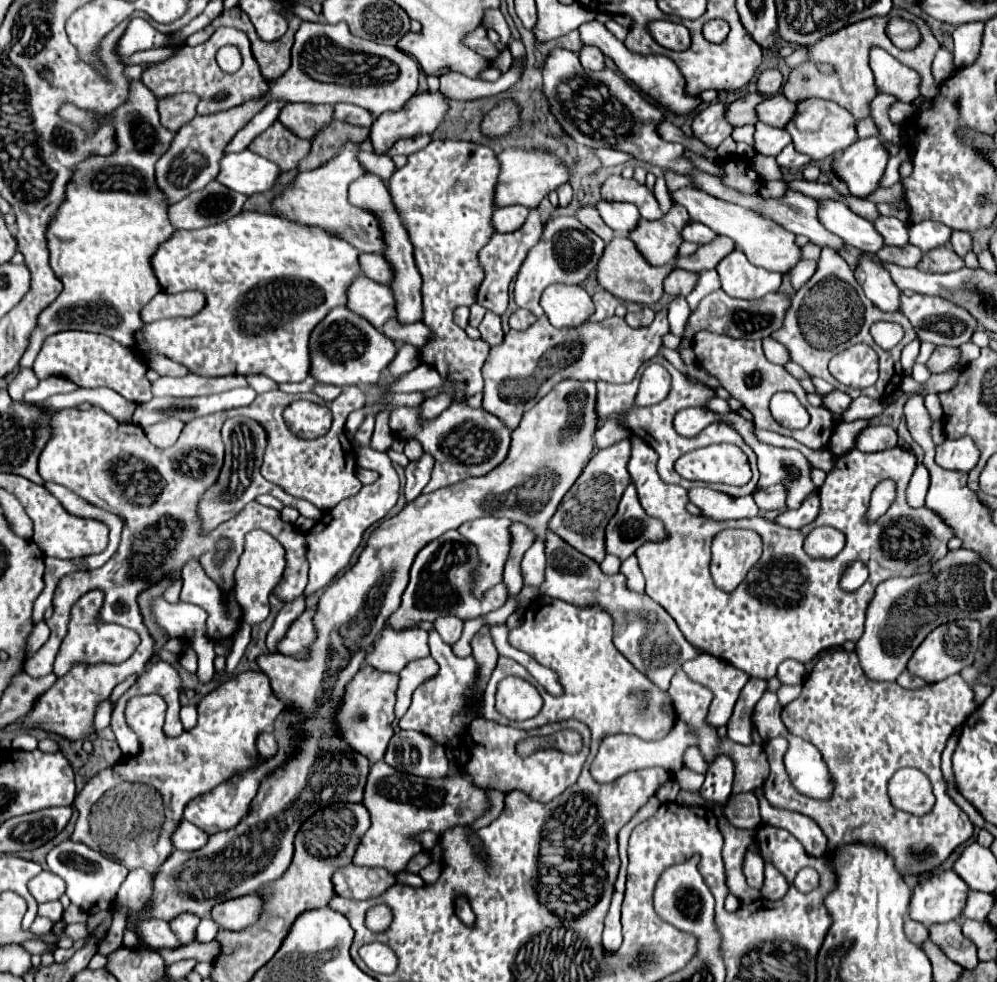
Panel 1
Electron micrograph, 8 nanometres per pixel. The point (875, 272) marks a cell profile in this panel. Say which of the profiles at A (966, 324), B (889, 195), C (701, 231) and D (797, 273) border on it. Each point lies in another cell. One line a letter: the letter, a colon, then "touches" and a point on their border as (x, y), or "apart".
A: touches (898, 301)
B: apart
C: apart
D: apart

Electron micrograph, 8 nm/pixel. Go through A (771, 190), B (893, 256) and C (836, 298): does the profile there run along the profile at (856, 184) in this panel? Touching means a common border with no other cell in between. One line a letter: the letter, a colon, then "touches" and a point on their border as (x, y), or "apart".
A: apart
B: apart
C: apart

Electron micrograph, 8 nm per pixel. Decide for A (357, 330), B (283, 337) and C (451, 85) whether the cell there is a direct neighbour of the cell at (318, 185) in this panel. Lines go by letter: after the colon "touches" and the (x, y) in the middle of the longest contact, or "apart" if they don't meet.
A: apart
B: touches (319, 228)
C: apart

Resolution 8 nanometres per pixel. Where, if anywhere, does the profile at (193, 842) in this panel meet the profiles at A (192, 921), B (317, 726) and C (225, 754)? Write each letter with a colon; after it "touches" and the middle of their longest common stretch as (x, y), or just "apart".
A: apart
B: touches (192, 850)
C: touches (170, 834)

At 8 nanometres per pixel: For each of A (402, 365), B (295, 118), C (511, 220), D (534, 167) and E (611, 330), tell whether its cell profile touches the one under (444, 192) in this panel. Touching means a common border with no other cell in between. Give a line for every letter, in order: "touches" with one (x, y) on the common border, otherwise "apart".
A: touches (417, 355)
B: apart
C: touches (491, 221)
D: touches (496, 181)
E: touches (482, 368)

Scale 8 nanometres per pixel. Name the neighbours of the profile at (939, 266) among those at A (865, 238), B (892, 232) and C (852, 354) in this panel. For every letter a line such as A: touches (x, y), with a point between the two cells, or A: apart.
A: apart
B: apart
C: apart

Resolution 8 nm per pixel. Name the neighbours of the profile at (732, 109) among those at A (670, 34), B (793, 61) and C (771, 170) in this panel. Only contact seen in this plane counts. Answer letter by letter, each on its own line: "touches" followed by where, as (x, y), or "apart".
A: apart
B: apart
C: apart

